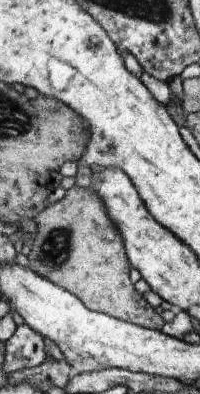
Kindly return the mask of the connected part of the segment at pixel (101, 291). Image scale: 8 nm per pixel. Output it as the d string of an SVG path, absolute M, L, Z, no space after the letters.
M74 186L60 201L37 212L34 221L37 233L27 260L35 274L78 296L88 309L161 331L163 318L133 288L124 240L95 191Z

